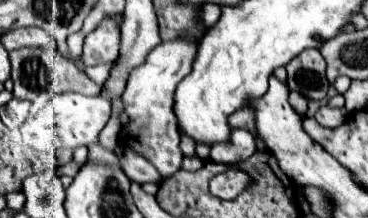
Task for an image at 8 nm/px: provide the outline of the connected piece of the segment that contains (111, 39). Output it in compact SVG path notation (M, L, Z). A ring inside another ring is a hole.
M104 18L84 42L84 64L98 66L112 62L120 54L120 26L112 18Z

